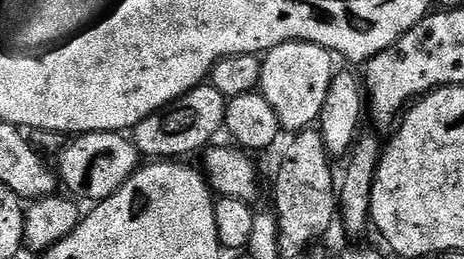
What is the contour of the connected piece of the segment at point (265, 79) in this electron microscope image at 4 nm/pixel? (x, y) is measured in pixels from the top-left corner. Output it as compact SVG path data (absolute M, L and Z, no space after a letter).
M288 41L261 57L259 92L267 99L267 103L271 103L282 130L290 129L290 134L296 135L320 122L335 76L333 61L334 54L310 41Z

